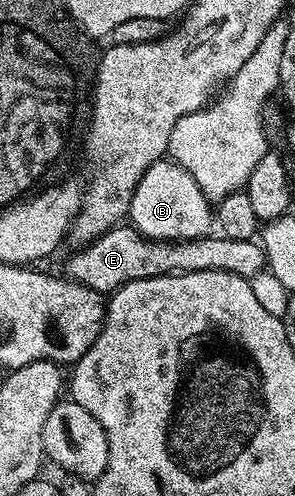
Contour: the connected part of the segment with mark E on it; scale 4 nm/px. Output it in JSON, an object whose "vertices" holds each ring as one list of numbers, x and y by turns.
{"vertices":[[119,224,100,235,96,241,75,249,75,254,66,262,65,277,84,284,98,294,109,296,132,280,155,278,165,274,188,272,232,272,241,278,257,279,258,273,267,269,266,253,261,241,249,238,236,240,221,236,189,238,186,242,157,242,145,238,130,224]]}

